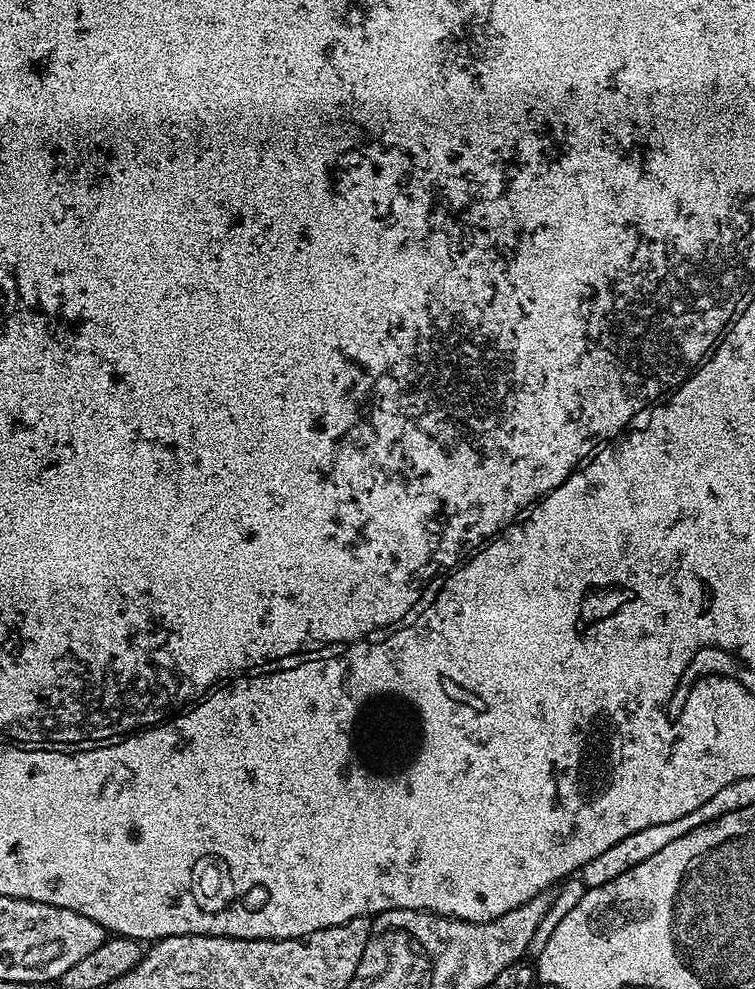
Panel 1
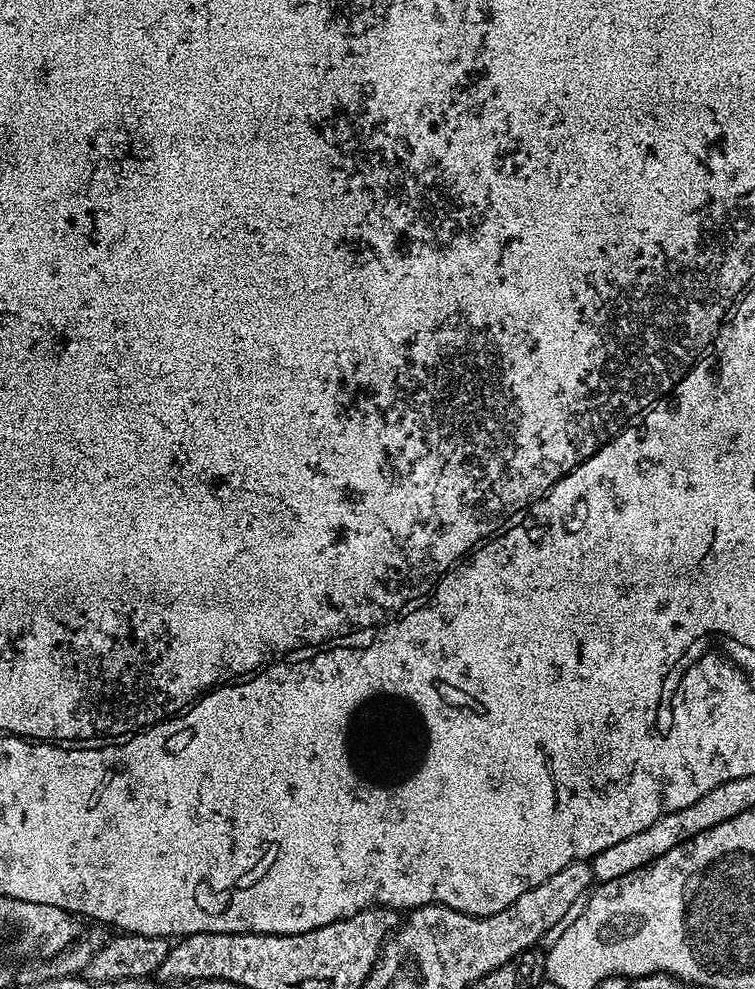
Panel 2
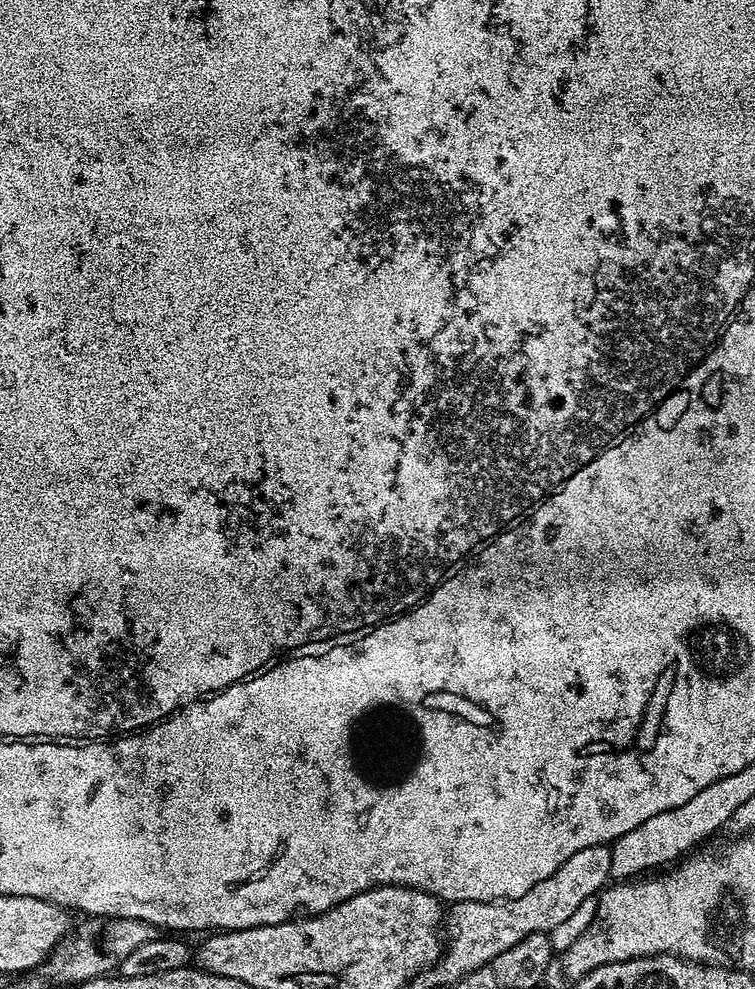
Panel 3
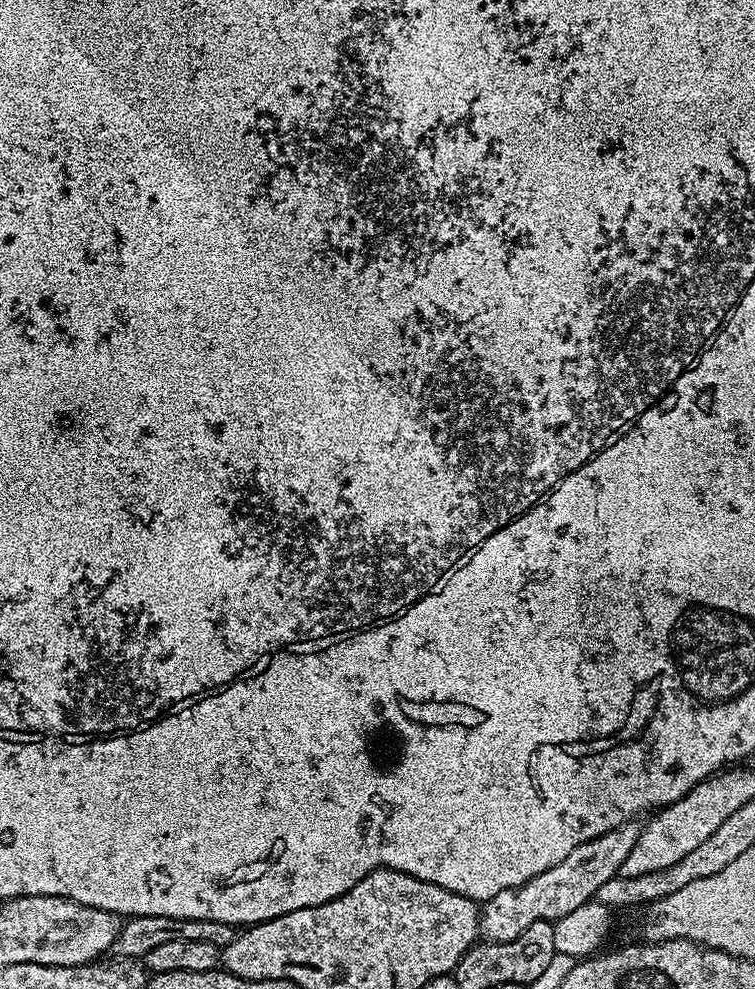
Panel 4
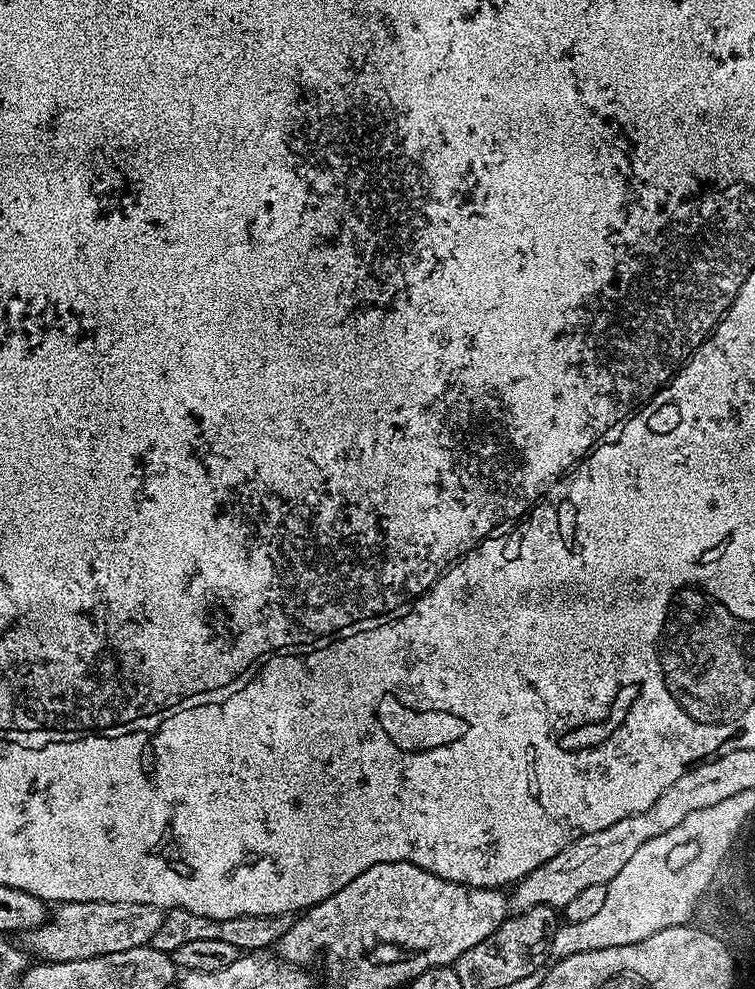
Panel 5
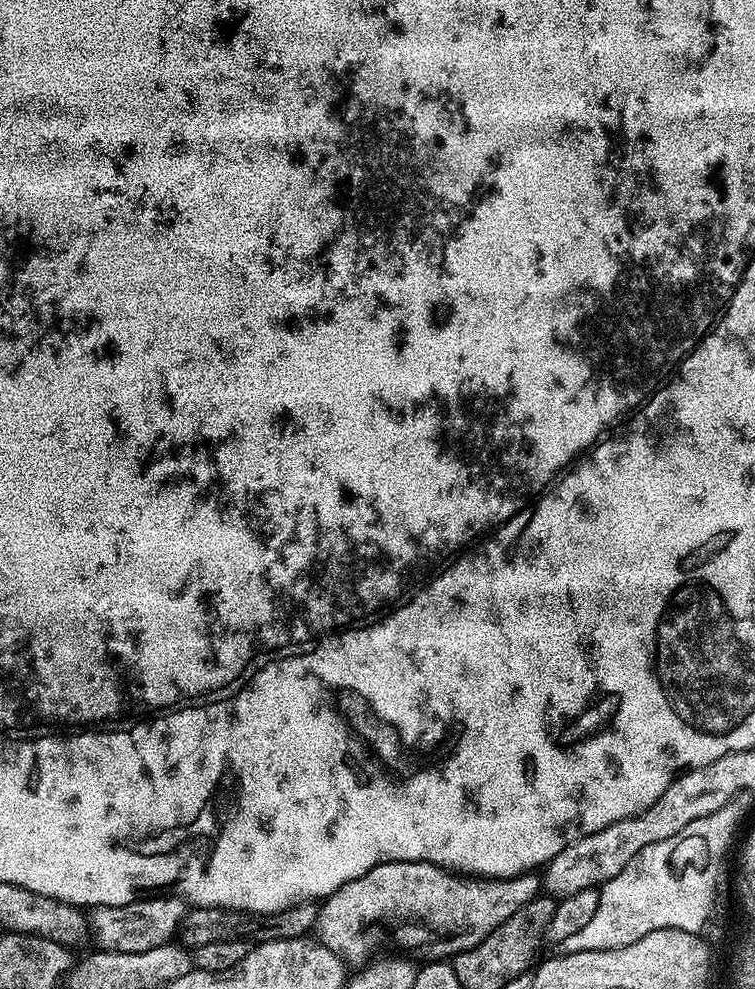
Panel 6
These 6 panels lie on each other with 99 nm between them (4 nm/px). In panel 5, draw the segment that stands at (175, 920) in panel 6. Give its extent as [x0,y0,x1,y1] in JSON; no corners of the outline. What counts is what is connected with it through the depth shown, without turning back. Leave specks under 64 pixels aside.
[22,900,166,962]

